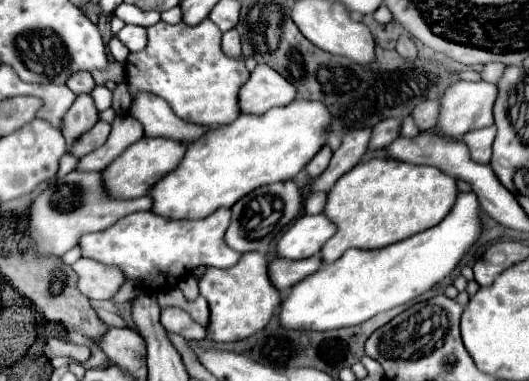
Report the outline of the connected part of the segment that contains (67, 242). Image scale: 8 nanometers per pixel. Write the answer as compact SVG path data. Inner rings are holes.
M72 171L66 177L50 183L30 207L28 229L30 237L34 239L34 251L38 257L64 255L78 245L82 235L104 231L136 211L152 211L152 197L142 195L138 199L114 199L104 189L102 171Z

